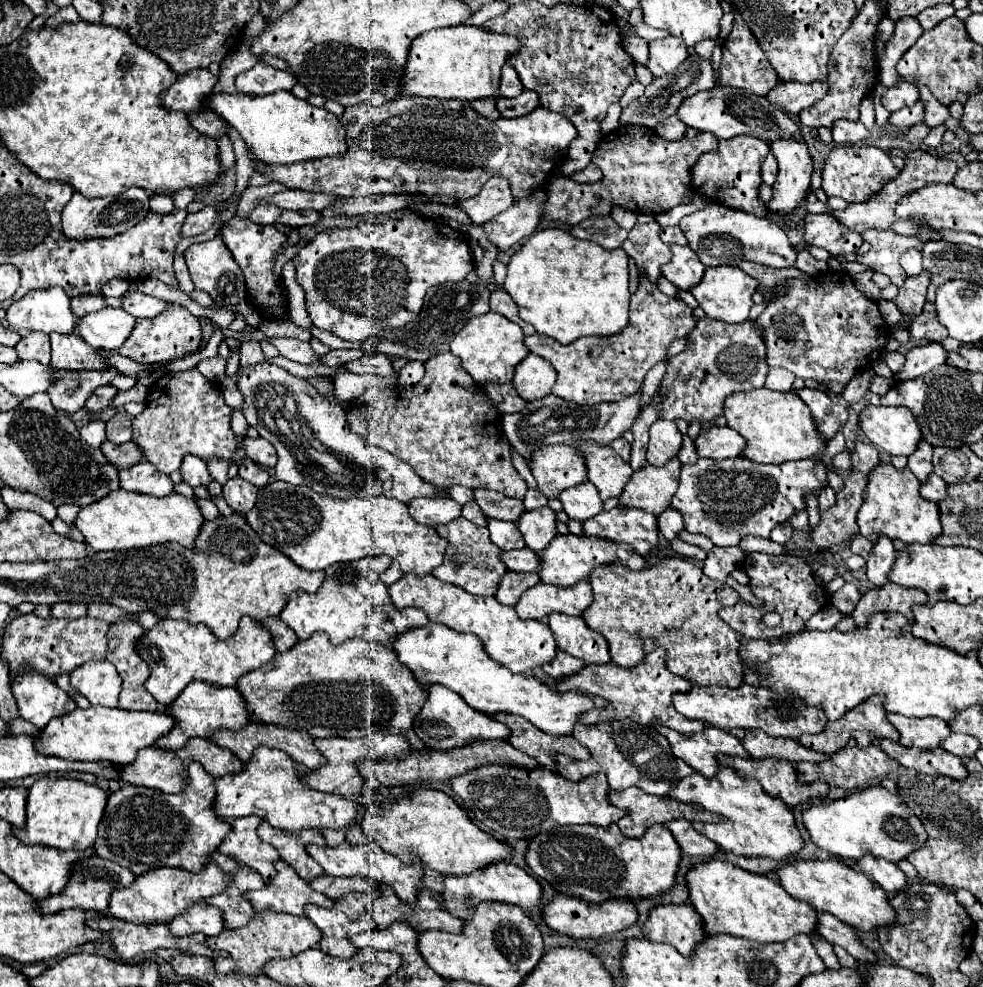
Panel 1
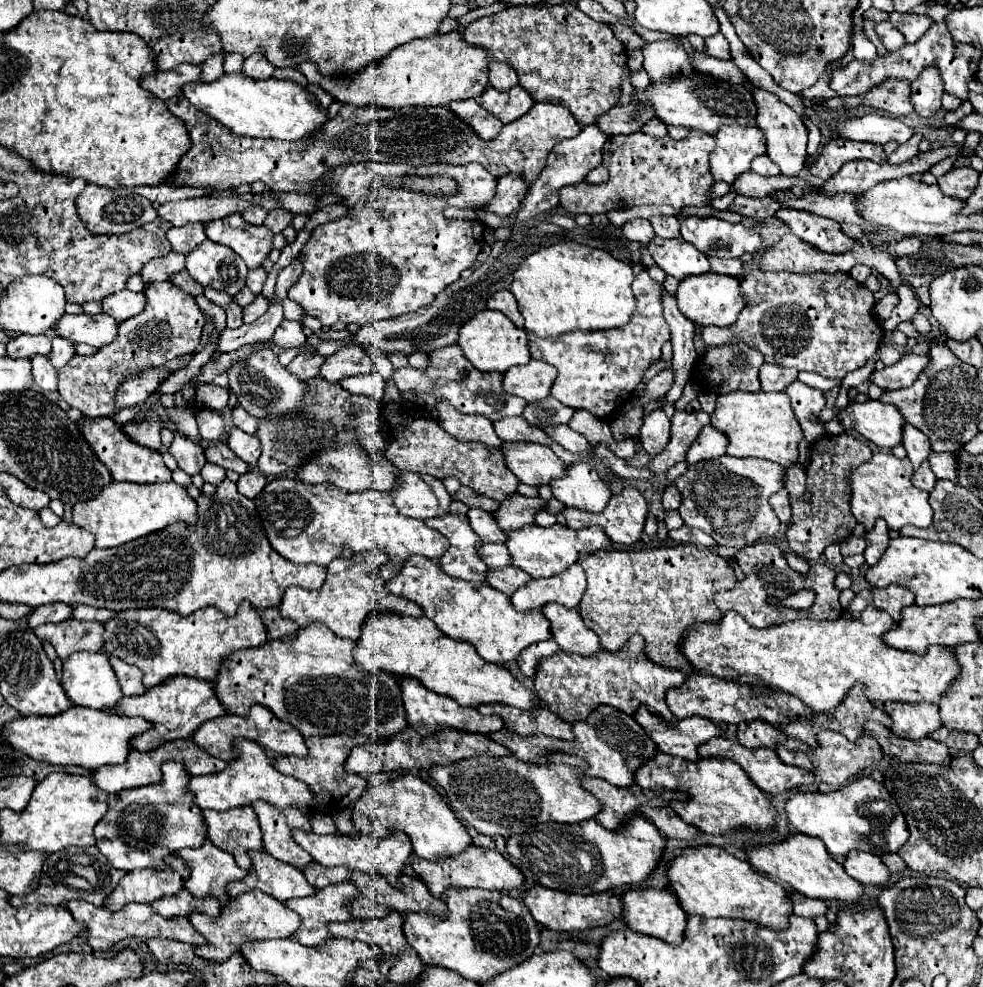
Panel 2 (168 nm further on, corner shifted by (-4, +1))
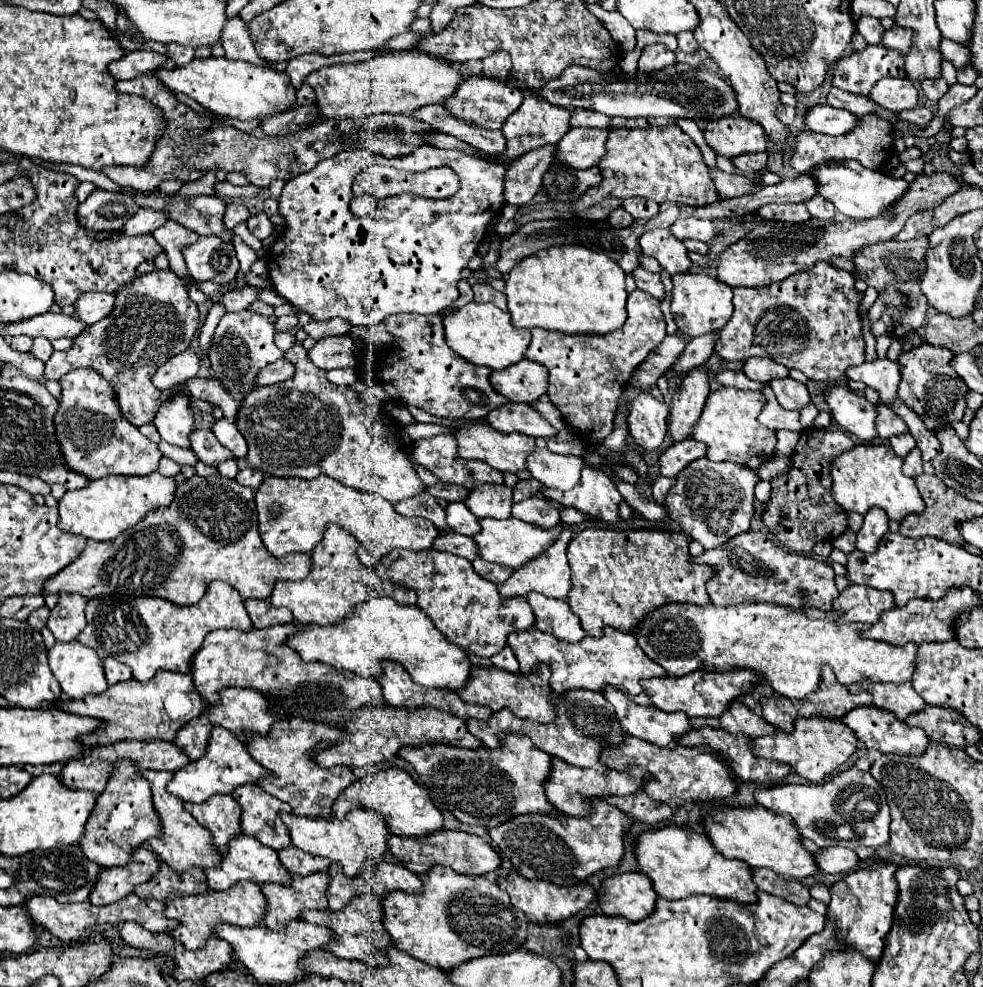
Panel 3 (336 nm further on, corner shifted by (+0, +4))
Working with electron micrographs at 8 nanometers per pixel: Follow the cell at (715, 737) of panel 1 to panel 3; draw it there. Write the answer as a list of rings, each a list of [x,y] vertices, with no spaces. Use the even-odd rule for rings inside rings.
[[[607,687],[603,695],[615,707],[615,715],[627,735],[639,737],[657,747],[673,749],[677,747],[677,739],[691,731],[689,717],[681,715],[679,711],[665,713],[657,711],[655,707],[635,705],[625,693],[615,687]]]

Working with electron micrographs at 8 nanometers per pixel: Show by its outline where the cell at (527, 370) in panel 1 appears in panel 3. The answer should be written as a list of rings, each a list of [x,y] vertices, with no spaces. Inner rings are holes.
[[[523,359],[503,371],[491,373],[491,385],[509,401],[533,403],[547,393],[549,371],[539,363]]]

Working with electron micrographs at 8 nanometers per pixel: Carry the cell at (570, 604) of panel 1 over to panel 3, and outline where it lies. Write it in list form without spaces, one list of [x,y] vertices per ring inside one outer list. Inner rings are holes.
[[[563,531],[559,535],[559,539],[543,553],[539,555],[537,559],[533,559],[531,563],[527,563],[525,567],[513,571],[513,575],[507,579],[507,583],[501,585],[499,593],[509,599],[509,597],[523,597],[531,591],[537,591],[537,593],[543,593],[547,597],[553,597],[553,599],[567,599],[569,591],[571,591],[571,567],[569,567],[569,561],[567,561],[567,555],[565,555],[565,549],[567,549],[567,543],[571,541],[571,531]]]

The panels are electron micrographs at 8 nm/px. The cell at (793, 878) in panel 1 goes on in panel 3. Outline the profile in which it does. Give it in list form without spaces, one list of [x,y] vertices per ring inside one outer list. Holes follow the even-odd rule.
[[[759,805],[751,809],[715,809],[711,817],[705,817],[705,829],[715,849],[727,859],[739,859],[751,867],[767,867],[783,877],[805,879],[819,875],[819,867],[813,859],[813,853],[803,847],[803,837],[797,835],[797,827],[787,815],[775,815]]]

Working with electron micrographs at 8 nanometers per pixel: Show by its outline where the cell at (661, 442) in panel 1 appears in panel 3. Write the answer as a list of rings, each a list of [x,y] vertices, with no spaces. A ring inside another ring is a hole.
[[[649,393],[637,395],[631,403],[631,413],[627,419],[635,443],[645,451],[659,449],[667,433],[667,415],[669,407],[665,401],[659,401]]]

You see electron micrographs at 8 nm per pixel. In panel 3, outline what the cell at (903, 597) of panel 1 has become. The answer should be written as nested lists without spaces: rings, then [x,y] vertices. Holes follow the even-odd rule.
[[[849,585],[833,601],[833,609],[835,611],[839,609],[847,623],[861,621],[861,623],[873,625],[877,623],[877,619],[881,619],[883,611],[893,607],[895,603],[893,603],[891,591],[879,591],[865,585]]]

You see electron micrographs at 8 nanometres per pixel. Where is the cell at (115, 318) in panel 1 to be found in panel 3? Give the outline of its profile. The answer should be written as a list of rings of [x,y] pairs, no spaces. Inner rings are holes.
[[[41,313],[33,319],[21,321],[21,323],[11,323],[7,325],[9,335],[29,335],[29,337],[47,337],[49,341],[59,339],[59,337],[69,337],[75,339],[81,331],[85,331],[85,323],[79,319],[73,319],[73,315],[65,313]]]

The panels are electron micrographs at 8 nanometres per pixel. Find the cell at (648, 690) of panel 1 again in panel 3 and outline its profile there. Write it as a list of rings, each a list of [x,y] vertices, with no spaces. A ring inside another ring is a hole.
[[[605,627],[605,635],[599,639],[585,637],[579,643],[559,641],[553,635],[547,635],[539,629],[519,631],[509,635],[509,647],[513,649],[521,665],[521,673],[529,673],[533,665],[545,663],[553,673],[553,691],[557,695],[563,695],[569,689],[589,689],[603,693],[605,687],[617,687],[619,691],[629,695],[629,699],[637,705],[653,707],[649,703],[649,697],[641,689],[641,679],[667,677],[667,671],[643,653],[643,649],[637,645],[637,639],[631,633],[623,633],[615,627]]]

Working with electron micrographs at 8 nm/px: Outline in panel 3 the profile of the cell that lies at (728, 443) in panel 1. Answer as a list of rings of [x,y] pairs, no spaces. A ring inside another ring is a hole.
[[[685,439],[681,443],[673,443],[661,457],[661,475],[663,477],[675,477],[681,469],[685,469],[691,461],[705,457],[705,443],[695,439]]]

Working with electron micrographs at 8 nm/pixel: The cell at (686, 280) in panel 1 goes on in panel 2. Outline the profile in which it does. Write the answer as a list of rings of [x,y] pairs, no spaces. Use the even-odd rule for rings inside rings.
[[[653,238],[647,250],[653,256],[655,264],[677,280],[683,280],[693,274],[705,274],[711,270],[707,258],[697,248],[693,248],[691,242],[685,242],[683,238]]]

